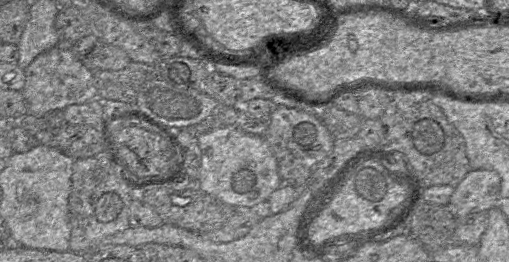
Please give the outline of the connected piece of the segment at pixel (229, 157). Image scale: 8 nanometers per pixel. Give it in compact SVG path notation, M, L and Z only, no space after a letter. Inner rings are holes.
M225 126L225 127L217 128L215 130L211 130L206 133L202 133L197 136L197 139L198 139L199 147L201 149L201 165L200 165L199 178L196 185L198 189L216 198L217 200L227 205L230 205L232 207L253 207L258 204L267 202L271 194L282 186L282 179L279 176L277 160L272 150L270 149L269 144L267 143L267 141L264 139L263 136L244 132L241 129L237 129L236 127Z

